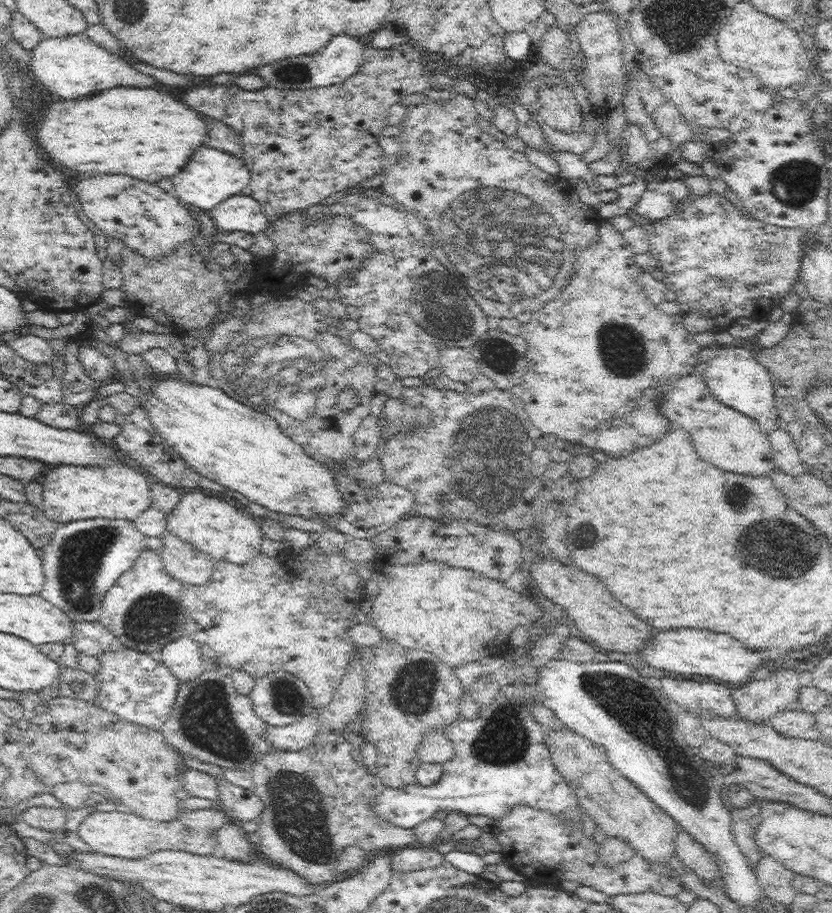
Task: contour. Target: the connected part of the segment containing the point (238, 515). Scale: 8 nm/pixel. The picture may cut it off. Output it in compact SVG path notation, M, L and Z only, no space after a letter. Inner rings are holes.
M190 490L181 495L175 508L167 515L166 529L218 560L244 564L262 554L260 548L264 537L260 520L256 520L248 512L244 514L224 500L206 496L202 490Z

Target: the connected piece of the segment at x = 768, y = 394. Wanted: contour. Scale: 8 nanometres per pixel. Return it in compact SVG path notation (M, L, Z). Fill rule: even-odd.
M722 346L710 360L702 377L718 401L753 418L765 434L778 428L779 416L774 404L774 389L770 373L762 363L758 362L752 351L743 349L741 346Z

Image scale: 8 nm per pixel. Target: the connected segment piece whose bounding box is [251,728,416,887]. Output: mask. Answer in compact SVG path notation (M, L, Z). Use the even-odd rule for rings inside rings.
M322 728L315 739L314 748L308 747L298 752L272 750L260 762L254 762L251 775L253 789L264 803L256 832L260 835L260 848L266 860L270 864L294 870L294 873L298 873L308 883L322 887L337 879L337 858L347 846L356 845L367 853L386 846L409 846L416 840L416 835L414 830L396 827L373 811L373 800L385 786L378 775L354 760L354 747L346 737Z

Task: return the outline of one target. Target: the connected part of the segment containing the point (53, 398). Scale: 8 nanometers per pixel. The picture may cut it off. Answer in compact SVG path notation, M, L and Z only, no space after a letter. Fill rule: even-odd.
M63 357L56 358L56 362L52 362L54 367L54 374L52 378L39 384L38 386L32 386L24 380L15 381L15 386L25 395L33 396L40 399L43 404L57 403L63 400L62 381L65 373L65 359Z

